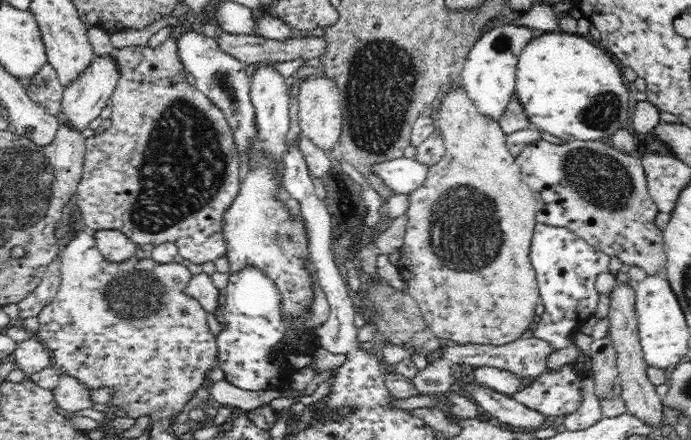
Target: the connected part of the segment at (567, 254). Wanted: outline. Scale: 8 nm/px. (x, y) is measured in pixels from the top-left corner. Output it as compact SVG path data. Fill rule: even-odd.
M537 223L530 246L530 262L536 273L540 300L545 306L544 314L533 330L533 336L546 341L554 350L566 348L568 340L594 315L600 293L594 287L598 274L608 272L611 256L596 250L585 240L566 227Z

